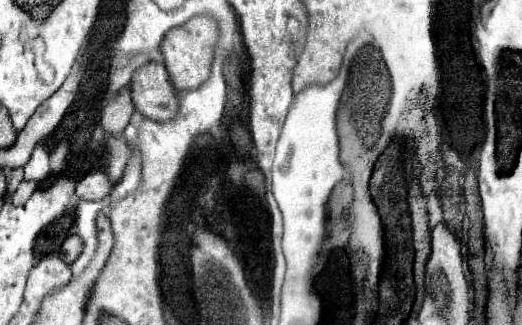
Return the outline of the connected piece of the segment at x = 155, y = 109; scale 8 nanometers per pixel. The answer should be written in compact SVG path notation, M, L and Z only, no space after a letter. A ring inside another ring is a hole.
M148 62L132 74L132 102L140 114L156 122L170 120L178 110L178 98L168 72L160 62Z

